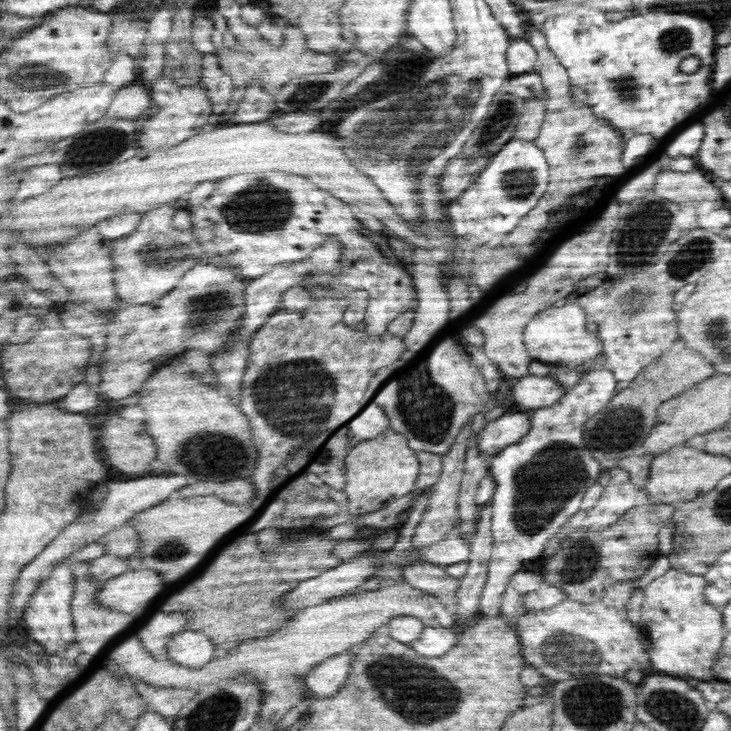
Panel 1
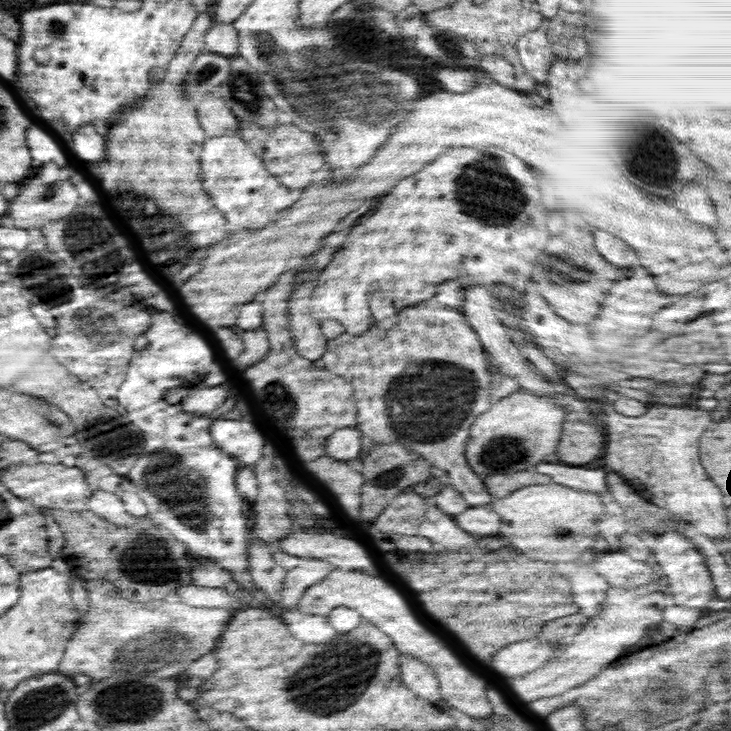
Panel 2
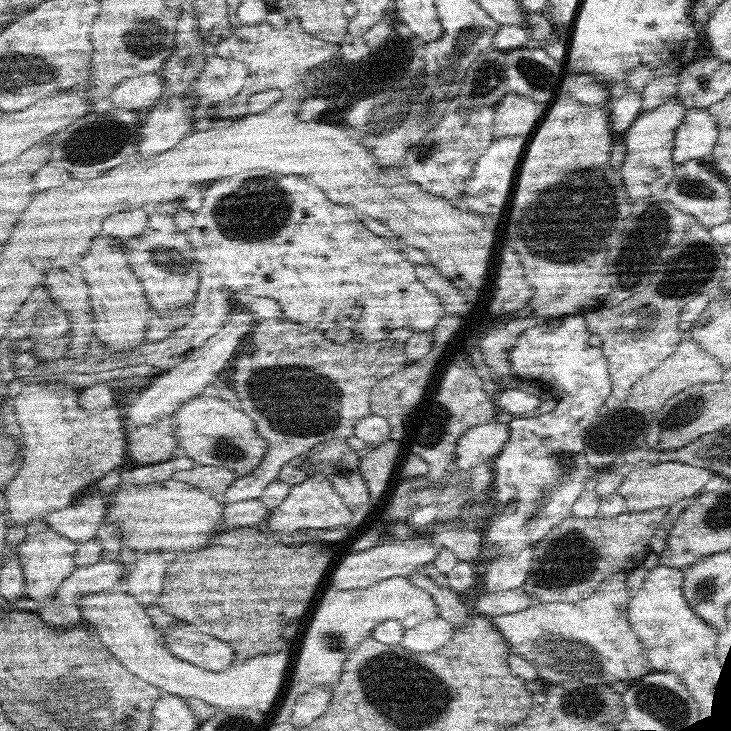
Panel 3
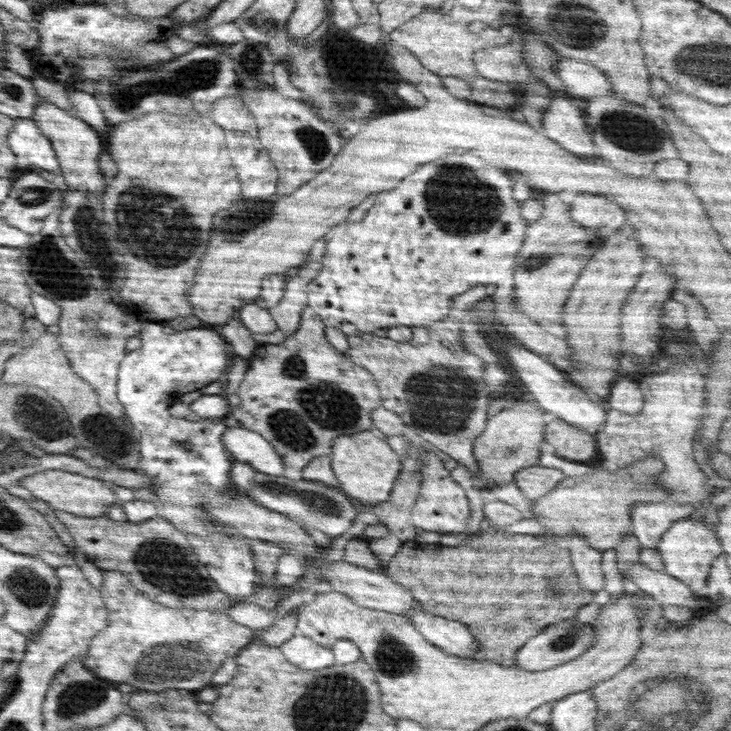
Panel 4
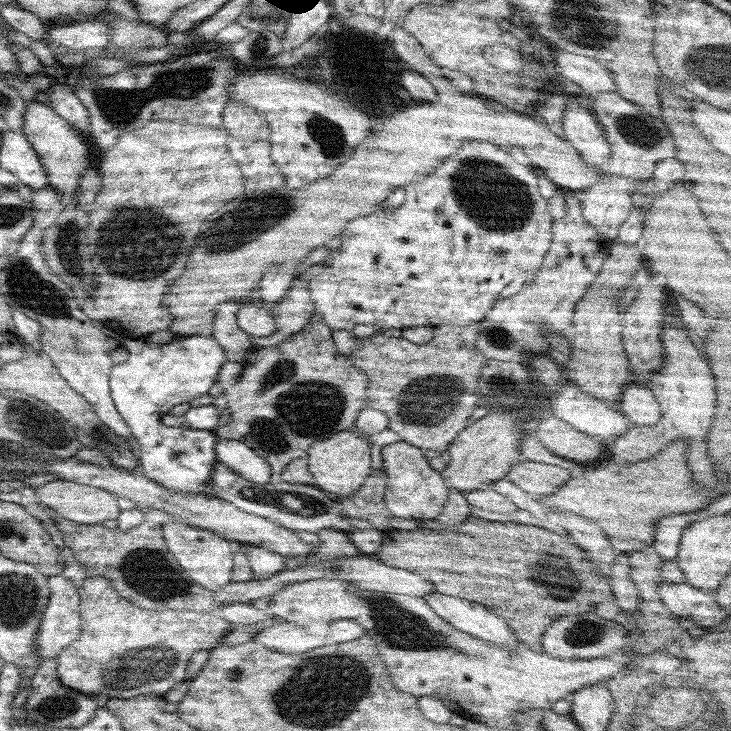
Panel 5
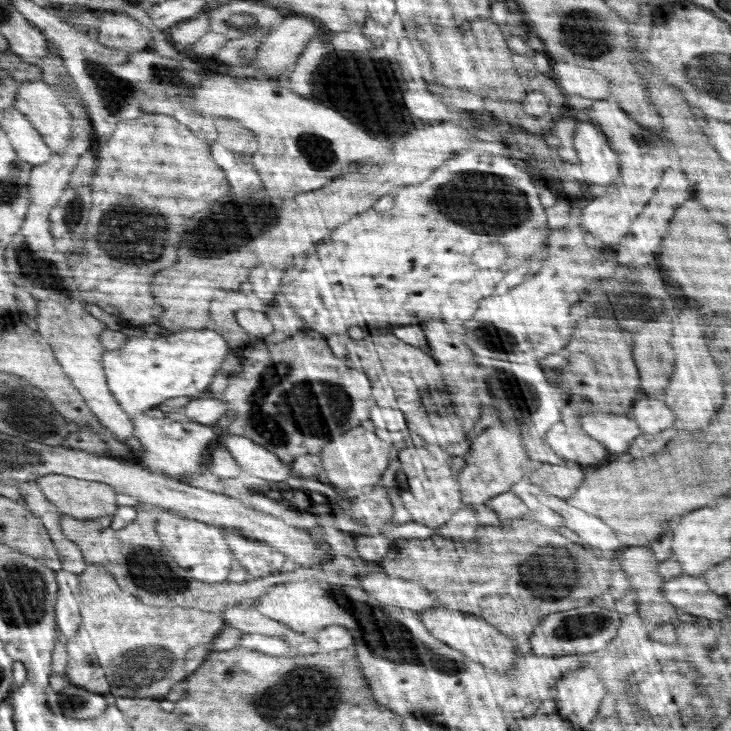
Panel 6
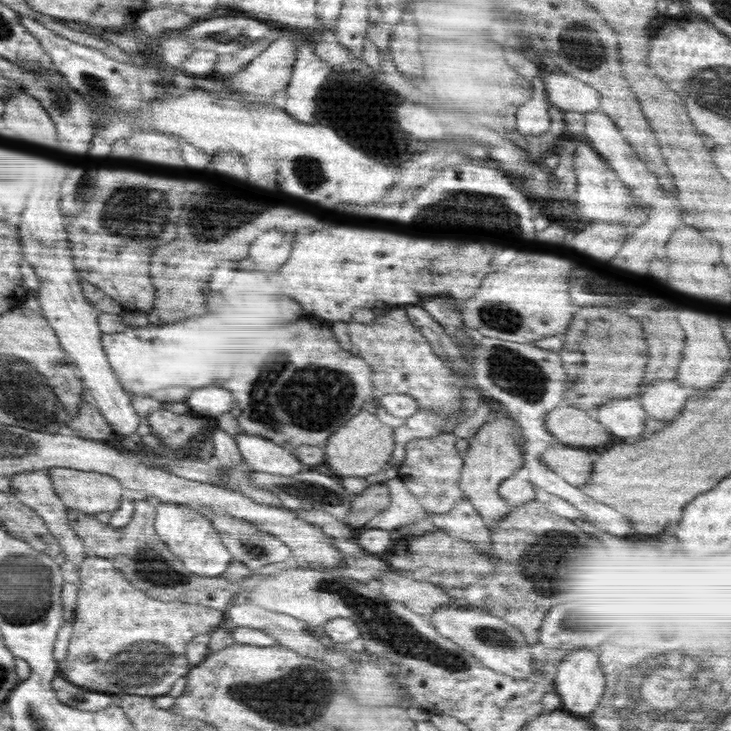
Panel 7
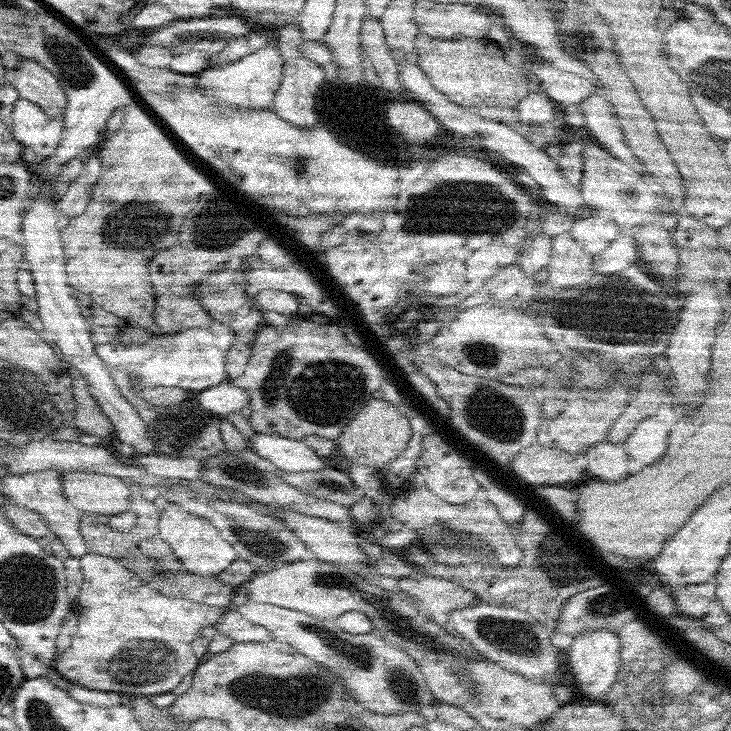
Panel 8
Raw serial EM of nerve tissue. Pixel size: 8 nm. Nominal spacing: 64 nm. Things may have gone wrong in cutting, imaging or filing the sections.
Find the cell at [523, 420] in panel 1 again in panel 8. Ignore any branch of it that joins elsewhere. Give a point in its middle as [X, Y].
[290, 455]

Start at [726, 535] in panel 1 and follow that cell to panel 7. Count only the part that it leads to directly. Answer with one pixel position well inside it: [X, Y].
[20, 520]

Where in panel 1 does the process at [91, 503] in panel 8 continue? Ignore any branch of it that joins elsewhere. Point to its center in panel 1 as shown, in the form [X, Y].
[685, 474]

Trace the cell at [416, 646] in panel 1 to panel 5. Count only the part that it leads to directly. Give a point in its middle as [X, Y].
[289, 638]

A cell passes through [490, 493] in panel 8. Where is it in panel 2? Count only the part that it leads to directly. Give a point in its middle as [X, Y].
[519, 432]

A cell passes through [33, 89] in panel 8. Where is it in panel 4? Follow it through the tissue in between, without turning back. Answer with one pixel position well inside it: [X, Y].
[77, 146]

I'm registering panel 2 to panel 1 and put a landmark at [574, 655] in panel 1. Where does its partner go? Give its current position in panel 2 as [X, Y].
[152, 652]

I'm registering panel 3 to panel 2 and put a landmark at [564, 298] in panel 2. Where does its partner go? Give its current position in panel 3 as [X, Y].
[167, 284]

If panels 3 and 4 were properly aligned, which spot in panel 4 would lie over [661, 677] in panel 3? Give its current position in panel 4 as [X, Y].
[78, 673]

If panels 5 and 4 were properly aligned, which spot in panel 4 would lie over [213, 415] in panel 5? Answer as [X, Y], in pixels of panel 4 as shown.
[225, 405]

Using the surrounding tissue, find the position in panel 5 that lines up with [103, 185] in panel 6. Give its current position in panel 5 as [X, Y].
[102, 203]

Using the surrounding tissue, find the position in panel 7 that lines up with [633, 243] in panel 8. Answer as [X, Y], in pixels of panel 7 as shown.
[633, 260]

